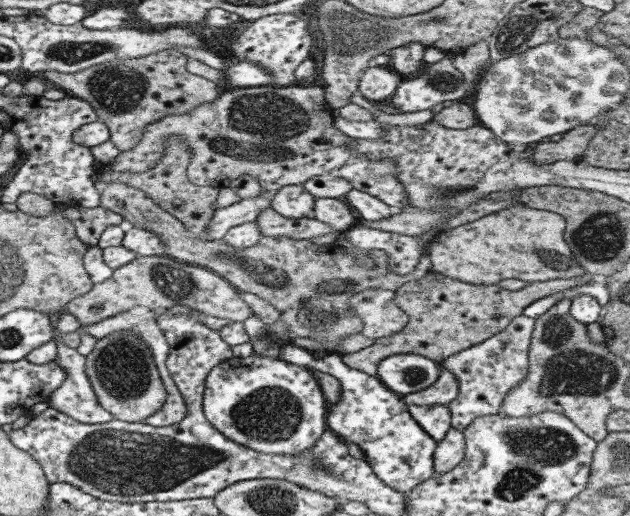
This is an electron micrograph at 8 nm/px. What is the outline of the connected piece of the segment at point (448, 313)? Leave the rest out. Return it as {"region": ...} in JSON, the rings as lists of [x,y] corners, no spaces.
{"region":[[[431,270],[421,279],[406,283],[395,291],[395,303],[409,316],[409,322],[402,330],[376,339],[374,344],[362,350],[341,354],[341,359],[346,366],[370,376],[377,376],[377,364],[382,359],[398,353],[414,353],[440,362],[502,332],[515,316],[523,314],[523,310],[530,303],[557,294],[561,290],[586,284],[594,278],[595,276],[586,272],[581,277],[533,282],[522,289],[510,291],[499,284],[465,283]]]}

